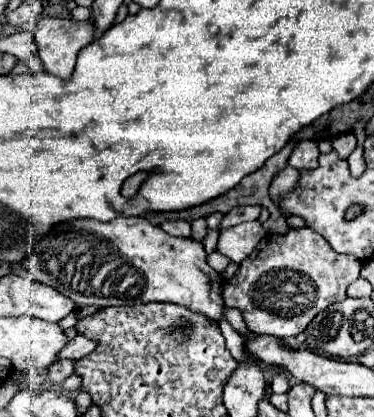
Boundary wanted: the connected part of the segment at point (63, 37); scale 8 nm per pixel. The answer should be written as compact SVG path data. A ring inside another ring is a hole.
M41 18L35 28L35 42L45 72L65 80L73 74L79 50L93 42L93 24L65 18Z

